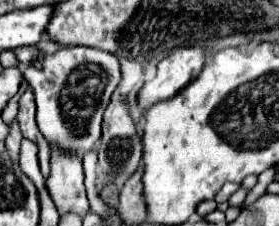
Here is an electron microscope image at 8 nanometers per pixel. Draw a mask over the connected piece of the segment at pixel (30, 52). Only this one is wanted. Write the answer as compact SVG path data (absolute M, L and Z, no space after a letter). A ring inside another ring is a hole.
M25 46L25 48L17 48L17 58L21 64L31 64L37 60L37 48L35 46ZM23 54L23 56L21 56Z

